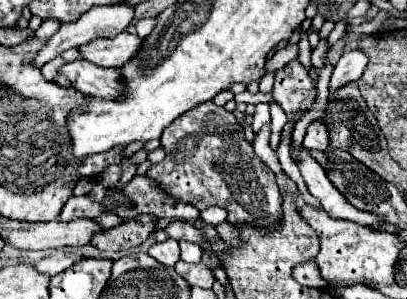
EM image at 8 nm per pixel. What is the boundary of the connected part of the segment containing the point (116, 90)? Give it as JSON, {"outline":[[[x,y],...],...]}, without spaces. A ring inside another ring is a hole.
{"outline":[[[77,59],[61,65],[59,75],[65,75],[71,81],[71,85],[85,95],[93,95],[101,99],[117,99],[121,97],[123,91],[121,75],[117,73],[117,69],[97,67],[85,59]]]}

